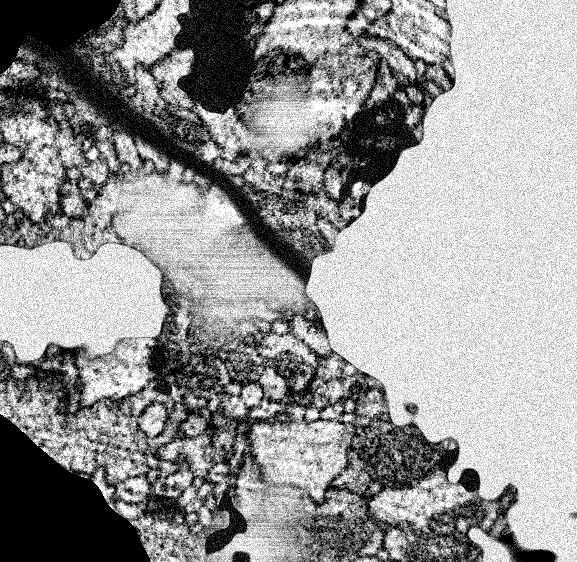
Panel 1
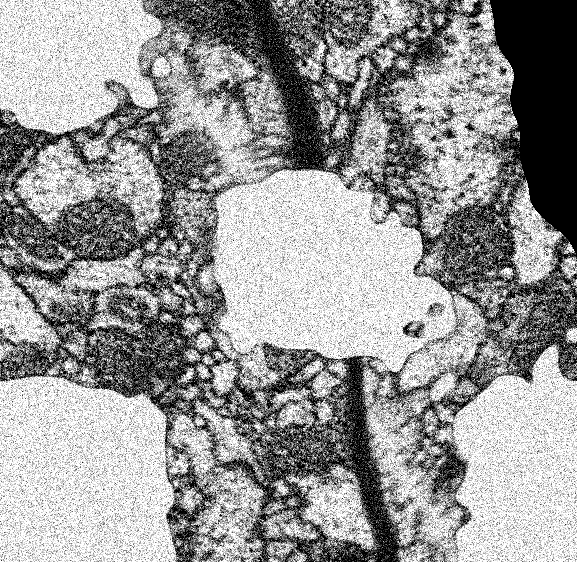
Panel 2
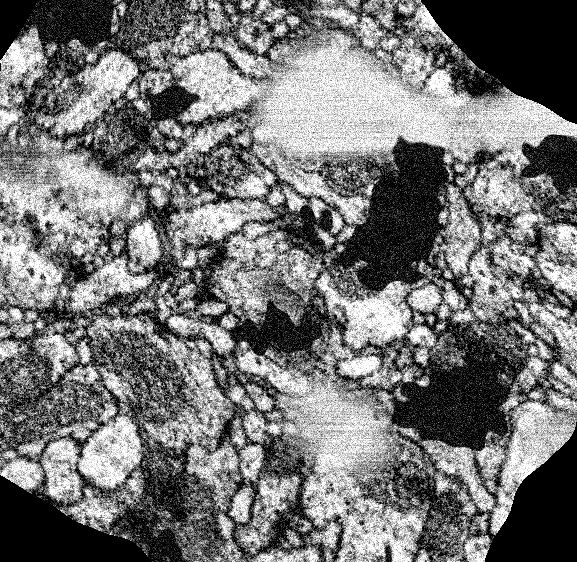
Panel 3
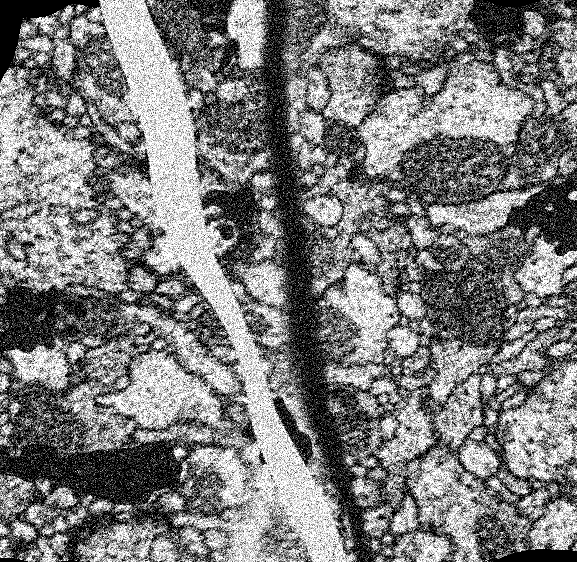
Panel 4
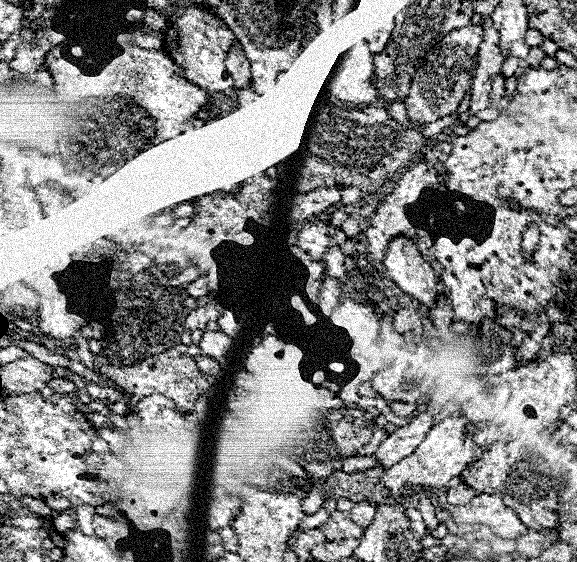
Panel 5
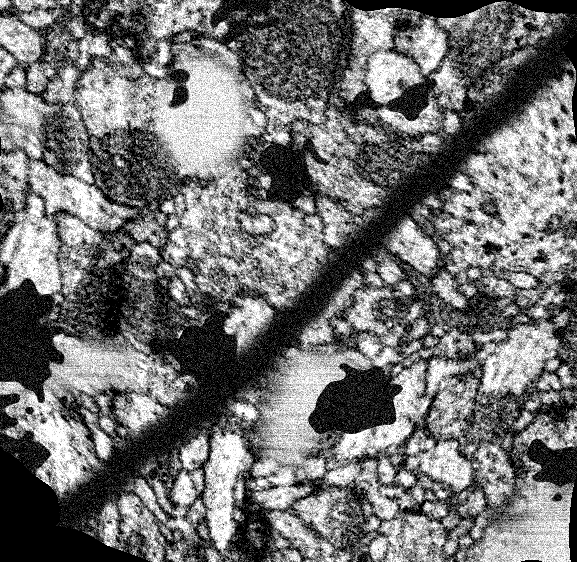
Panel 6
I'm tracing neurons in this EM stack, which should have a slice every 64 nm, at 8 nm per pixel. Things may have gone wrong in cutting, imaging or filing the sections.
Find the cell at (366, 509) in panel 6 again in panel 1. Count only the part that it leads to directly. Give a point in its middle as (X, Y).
(194, 454)

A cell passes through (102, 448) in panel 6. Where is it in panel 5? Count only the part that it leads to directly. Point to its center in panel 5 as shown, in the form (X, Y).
(119, 443)

